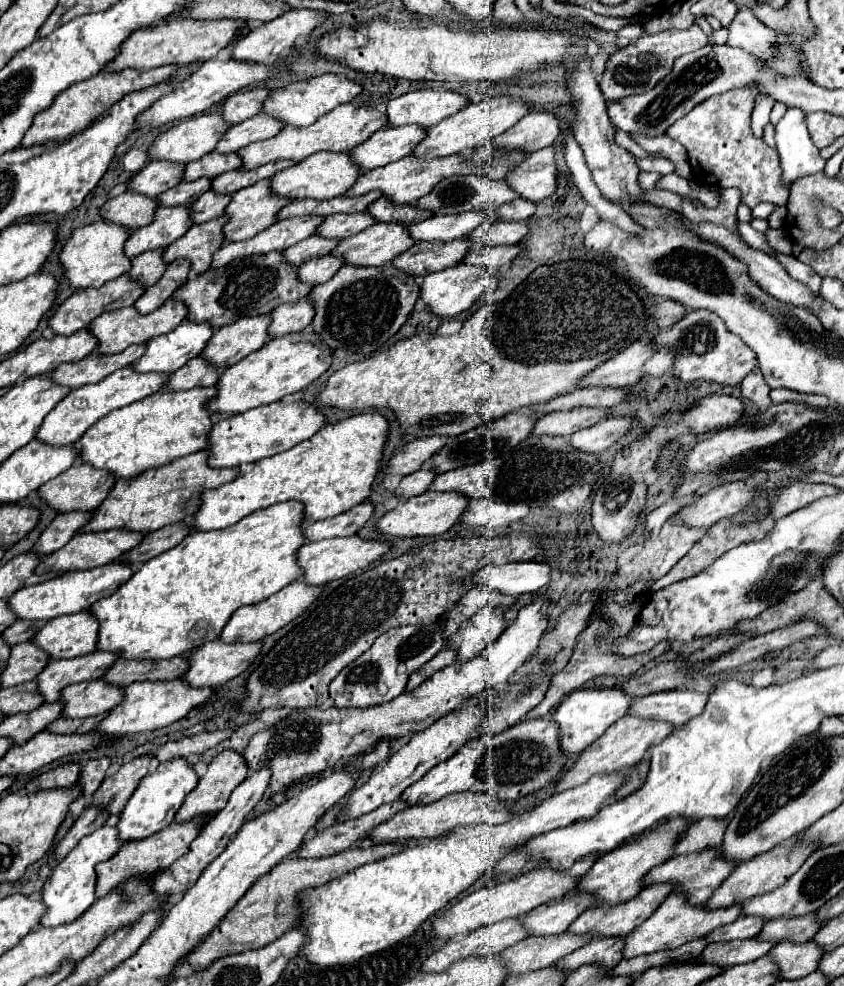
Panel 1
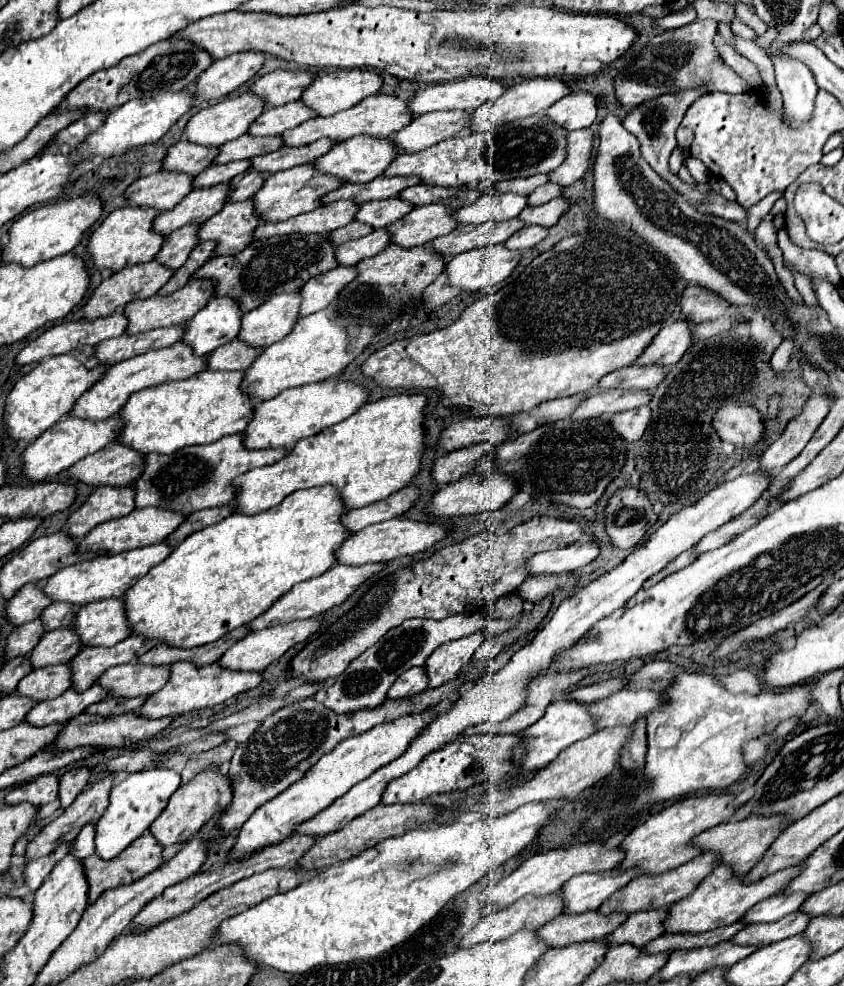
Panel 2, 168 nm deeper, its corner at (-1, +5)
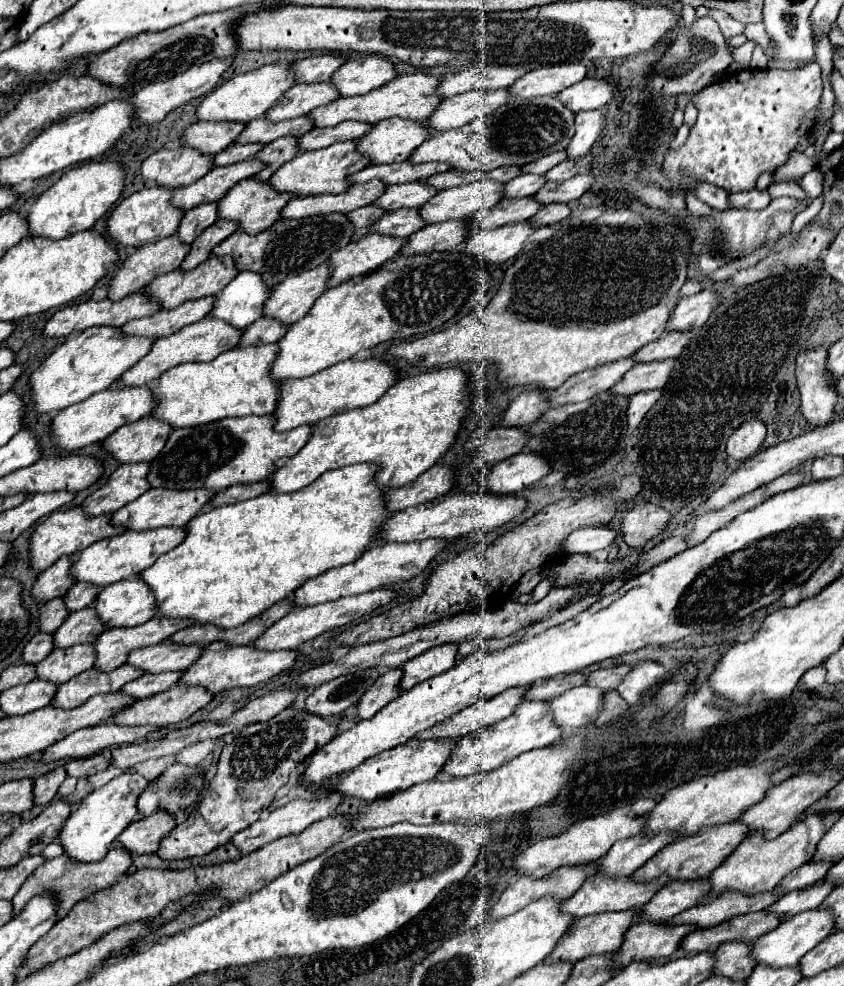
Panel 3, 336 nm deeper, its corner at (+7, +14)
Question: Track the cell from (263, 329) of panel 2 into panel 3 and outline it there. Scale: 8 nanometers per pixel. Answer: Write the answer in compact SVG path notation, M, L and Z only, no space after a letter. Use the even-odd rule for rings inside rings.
M328 262L302 274L288 276L288 280L284 280L282 284L278 284L278 288L272 290L272 296L264 304L264 314L284 320L286 324L298 322L326 292L330 276L332 268Z

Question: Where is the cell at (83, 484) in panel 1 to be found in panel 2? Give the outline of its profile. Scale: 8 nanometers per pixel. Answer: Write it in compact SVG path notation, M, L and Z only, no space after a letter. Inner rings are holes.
M108 443L98 453L92 453L68 467L66 475L74 483L92 487L124 487L136 479L142 463L144 457L140 457L140 453L132 453L132 449L124 449L124 445L120 447L118 443Z

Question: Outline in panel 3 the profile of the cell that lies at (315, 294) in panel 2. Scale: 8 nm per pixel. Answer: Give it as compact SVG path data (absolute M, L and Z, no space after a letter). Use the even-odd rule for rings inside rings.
M368 232L364 238L340 248L340 252L330 256L330 264L334 268L334 276L328 282L332 288L348 278L368 274L380 268L384 262L392 260L400 250L408 244L408 238L384 236L380 232Z

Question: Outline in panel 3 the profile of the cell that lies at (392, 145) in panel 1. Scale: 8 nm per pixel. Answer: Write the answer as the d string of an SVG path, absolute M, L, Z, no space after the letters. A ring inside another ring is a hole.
M508 88L464 92L464 94L452 96L452 98L444 98L442 104L438 106L438 110L430 116L430 120L426 124L436 132L460 128L474 118L492 114L500 106L508 104L508 100L510 100Z

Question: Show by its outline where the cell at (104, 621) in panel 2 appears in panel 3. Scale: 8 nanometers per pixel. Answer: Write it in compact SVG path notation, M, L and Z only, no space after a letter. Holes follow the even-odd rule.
M142 578L102 588L92 606L108 628L138 626L156 616L156 598Z

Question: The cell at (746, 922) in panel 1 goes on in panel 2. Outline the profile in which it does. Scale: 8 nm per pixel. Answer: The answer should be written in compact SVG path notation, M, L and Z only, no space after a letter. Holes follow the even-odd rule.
M780 893L780 895L768 897L768 899L756 903L740 921L742 921L744 925L780 921L780 919L786 917L788 913L800 909L800 905L804 903L804 899L806 899L804 893L794 893L794 895L788 895L788 897L784 897L784 895Z

